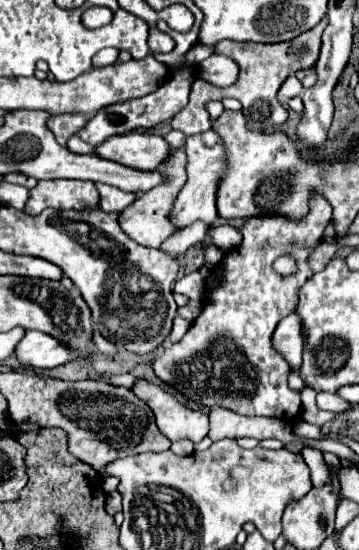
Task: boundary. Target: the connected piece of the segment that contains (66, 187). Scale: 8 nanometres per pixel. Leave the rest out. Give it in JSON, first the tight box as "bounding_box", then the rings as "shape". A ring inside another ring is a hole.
{"bounding_box":[26,181,100,215],"shape":[[[38,181],[38,185],[30,191],[30,199],[26,203],[28,215],[38,215],[46,207],[54,209],[86,209],[96,207],[100,203],[100,195],[90,181]]]}

